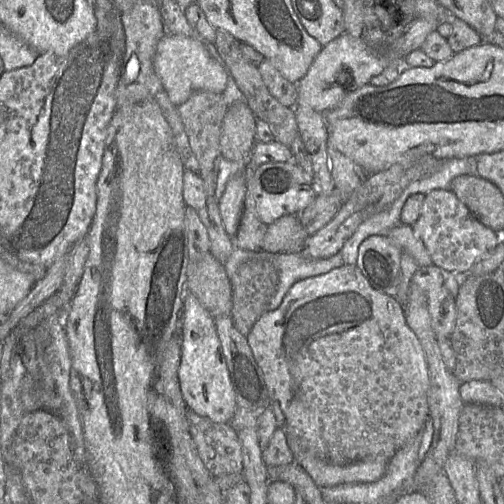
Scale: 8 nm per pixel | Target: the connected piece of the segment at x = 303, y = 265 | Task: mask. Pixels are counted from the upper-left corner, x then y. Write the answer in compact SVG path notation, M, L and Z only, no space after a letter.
M232 237L232 240L233 251L224 265L232 286L232 321L235 328L241 331L243 334L247 334L247 331L253 328L255 323L265 312L273 311L279 308L286 294L296 282L325 274L334 268L338 268L344 265L344 261L339 252L329 258L315 259L308 257L302 252L271 254L264 250L247 251L238 248L234 244L234 237Z

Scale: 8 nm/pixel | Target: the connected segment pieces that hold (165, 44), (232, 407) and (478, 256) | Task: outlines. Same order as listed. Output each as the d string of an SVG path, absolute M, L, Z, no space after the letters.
M164 34L157 44L154 69L170 101L176 106L184 103L196 91L221 93L226 87L227 74L209 55L205 43L201 38Z
M186 291L180 317L181 354L178 379L188 409L217 423L228 423L237 410L235 392L214 317L197 297Z
M435 189L425 194L419 218L411 226L424 243L433 264L455 275L467 274L498 244L497 232L483 225L451 190Z

